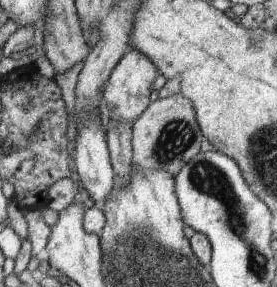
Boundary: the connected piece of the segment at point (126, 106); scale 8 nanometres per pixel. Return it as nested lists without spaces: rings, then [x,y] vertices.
[[[130,49],[115,66],[103,93],[105,105],[108,105],[111,121],[132,124],[147,109],[154,97],[154,93],[151,92],[151,85],[156,76],[157,71],[153,61],[147,55],[143,55],[139,49]]]

